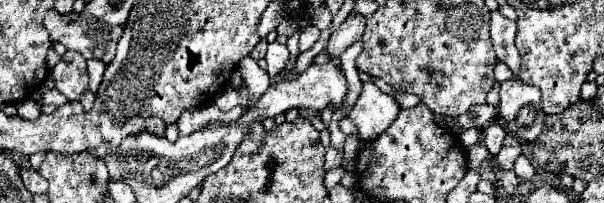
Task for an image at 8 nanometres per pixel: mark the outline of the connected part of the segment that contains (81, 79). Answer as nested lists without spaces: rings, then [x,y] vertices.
[[[67,52],[61,56],[57,66],[51,70],[55,90],[59,90],[69,102],[81,100],[83,92],[87,90],[87,66],[85,58],[77,52]]]

